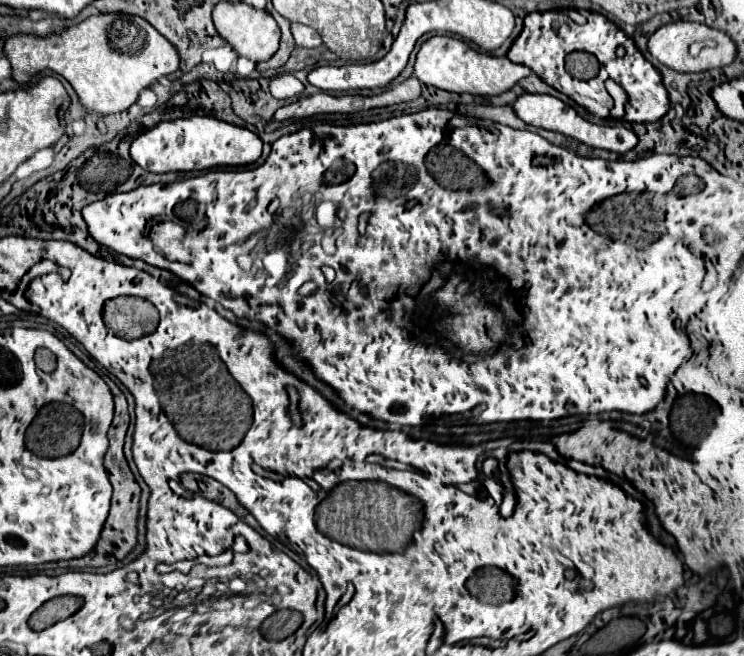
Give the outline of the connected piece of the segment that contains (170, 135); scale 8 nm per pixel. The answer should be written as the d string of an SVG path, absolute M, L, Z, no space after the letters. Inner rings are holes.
M192 116L174 122L160 122L158 126L140 134L132 146L132 160L154 174L164 172L194 172L216 166L246 166L260 158L262 140L248 128L234 126L210 116Z

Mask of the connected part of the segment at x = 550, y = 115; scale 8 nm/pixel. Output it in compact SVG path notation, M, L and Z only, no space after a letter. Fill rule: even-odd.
M522 94L514 102L514 112L518 114L518 118L522 118L530 126L560 132L560 134L570 136L570 138L586 144L586 146L592 146L592 148L602 148L602 150L624 154L638 144L638 136L632 130L628 130L624 126L596 126L596 124L590 124L584 118L580 118L574 112L574 108L568 108L562 100L558 100L554 96L548 96L548 94Z

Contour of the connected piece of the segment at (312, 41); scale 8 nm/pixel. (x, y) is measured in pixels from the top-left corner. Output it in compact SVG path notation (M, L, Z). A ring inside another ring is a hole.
M294 22L292 24L292 36L296 40L296 46L304 46L304 48L316 48L322 44L322 38L318 36L318 32L310 26L304 26L304 24L298 24Z

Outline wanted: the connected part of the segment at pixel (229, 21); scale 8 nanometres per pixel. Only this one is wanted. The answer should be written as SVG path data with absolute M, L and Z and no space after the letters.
M220 2L212 10L212 18L214 18L214 26L216 26L218 34L228 44L232 44L240 56L244 56L252 62L270 60L270 56L278 50L280 28L266 10L256 10L244 2Z

